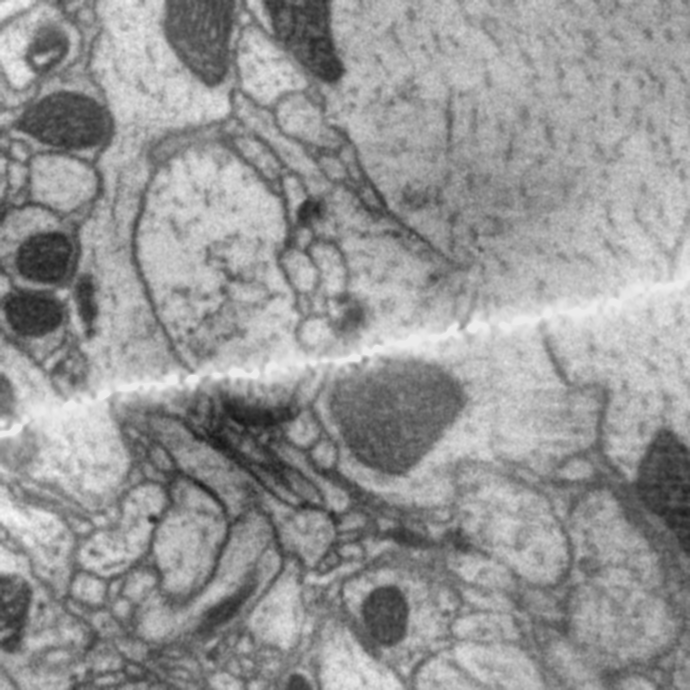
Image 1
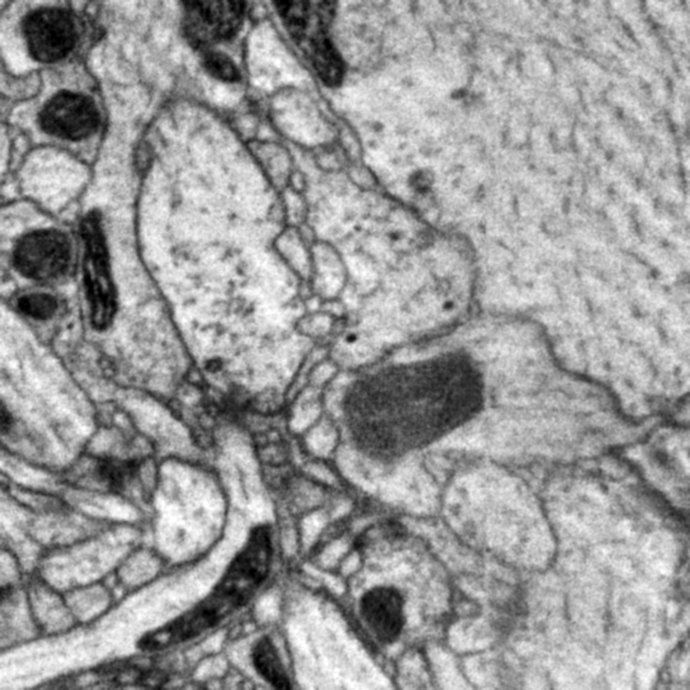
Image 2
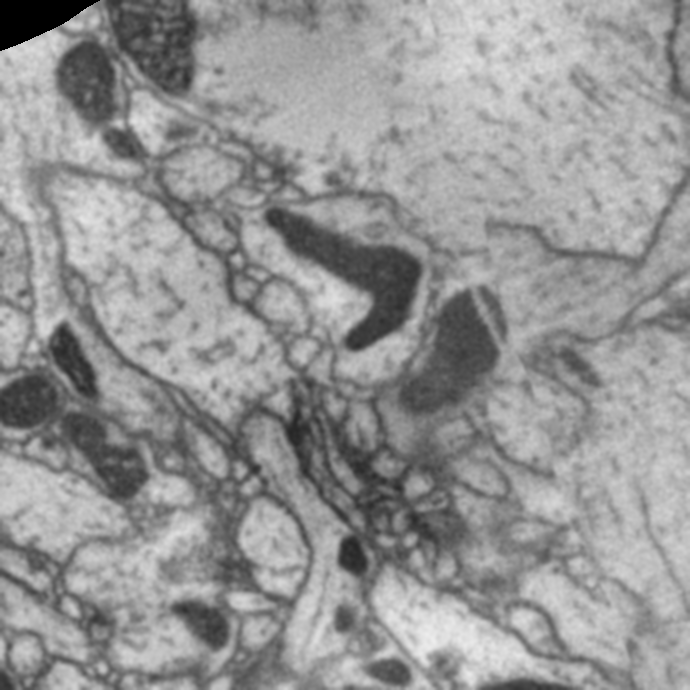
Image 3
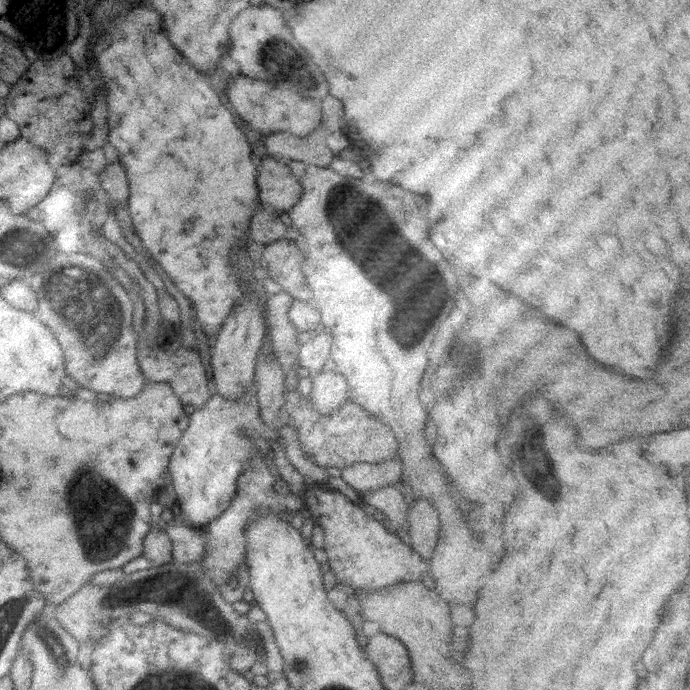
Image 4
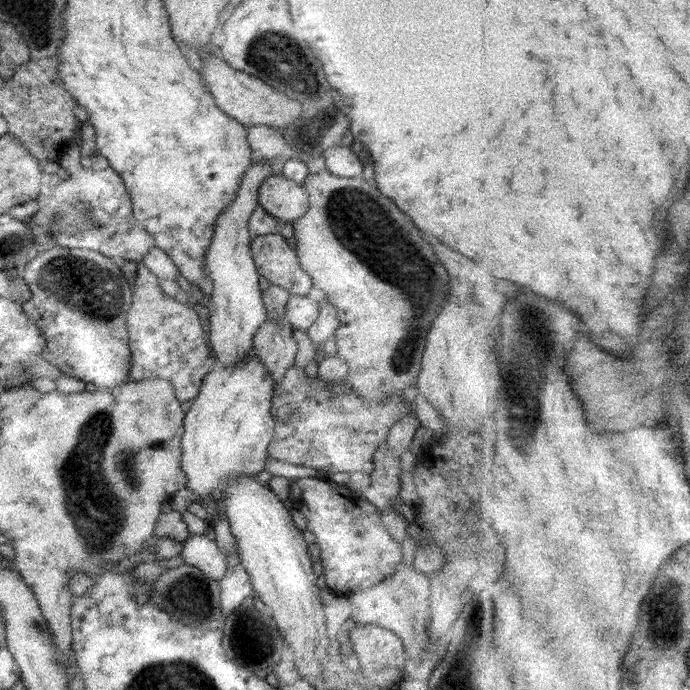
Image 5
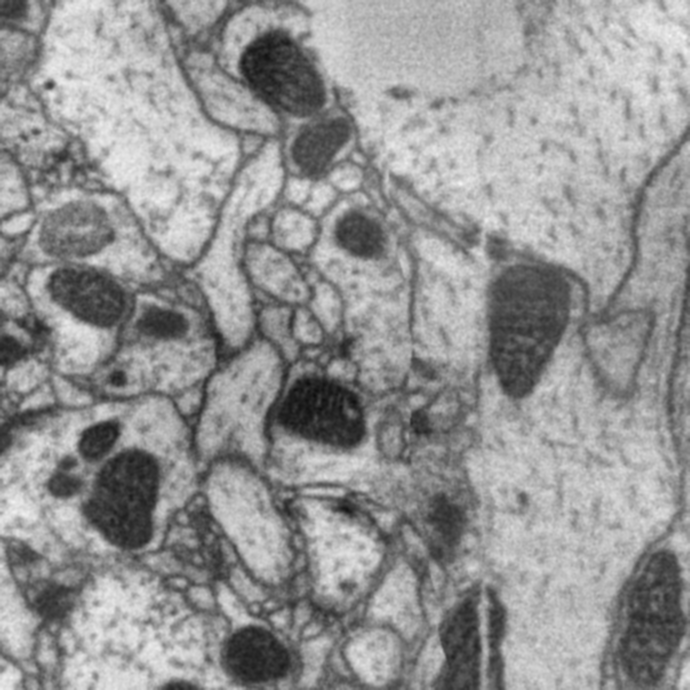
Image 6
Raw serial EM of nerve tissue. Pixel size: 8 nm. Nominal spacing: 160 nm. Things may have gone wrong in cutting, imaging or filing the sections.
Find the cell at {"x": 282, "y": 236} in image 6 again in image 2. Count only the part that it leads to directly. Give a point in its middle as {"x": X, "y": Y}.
{"x": 276, "y": 161}

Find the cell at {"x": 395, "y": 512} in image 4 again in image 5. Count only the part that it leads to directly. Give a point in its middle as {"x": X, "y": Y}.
{"x": 383, "y": 492}

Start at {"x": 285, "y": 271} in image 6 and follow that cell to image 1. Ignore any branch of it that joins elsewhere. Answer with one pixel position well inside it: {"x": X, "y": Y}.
{"x": 333, "y": 274}

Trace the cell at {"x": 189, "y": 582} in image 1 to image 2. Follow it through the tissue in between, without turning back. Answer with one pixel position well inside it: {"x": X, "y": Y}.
{"x": 189, "y": 509}

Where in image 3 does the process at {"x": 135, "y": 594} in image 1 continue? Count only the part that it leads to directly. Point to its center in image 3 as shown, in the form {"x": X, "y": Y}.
{"x": 258, "y": 632}

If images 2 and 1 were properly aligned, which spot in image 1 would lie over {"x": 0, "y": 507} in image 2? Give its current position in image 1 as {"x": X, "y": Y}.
{"x": 8, "y": 505}

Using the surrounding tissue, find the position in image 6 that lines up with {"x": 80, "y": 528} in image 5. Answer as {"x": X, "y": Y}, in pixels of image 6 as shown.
{"x": 84, "y": 545}

